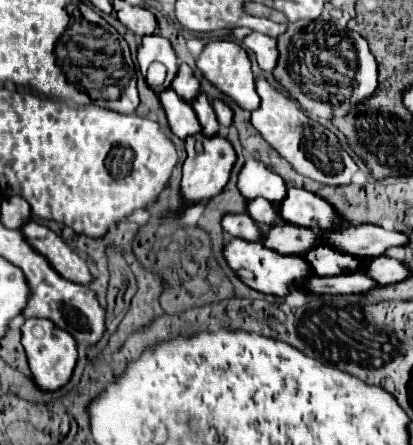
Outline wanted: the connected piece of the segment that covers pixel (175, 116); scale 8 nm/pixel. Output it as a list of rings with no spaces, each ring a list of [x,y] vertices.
[[[171,88],[161,92],[159,98],[161,98],[161,104],[165,108],[165,114],[167,114],[167,120],[169,120],[173,134],[177,134],[181,140],[185,140],[185,138],[201,132],[201,124],[195,116],[193,108],[189,104],[185,104]]]

